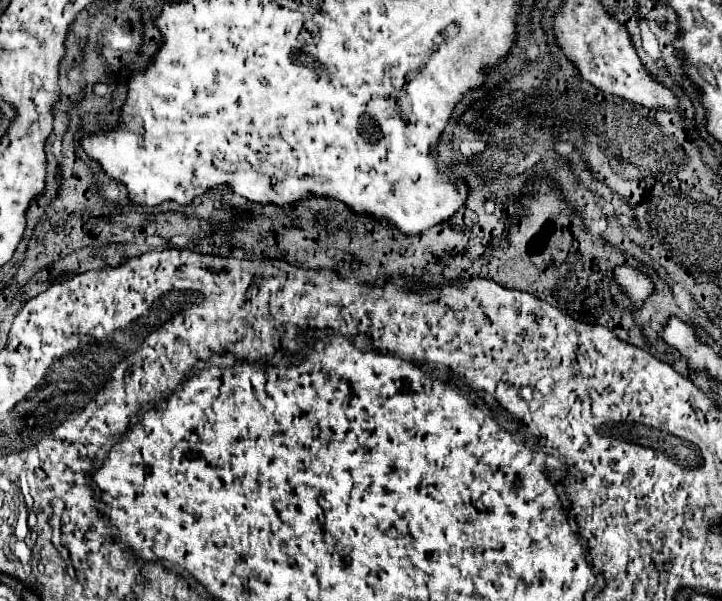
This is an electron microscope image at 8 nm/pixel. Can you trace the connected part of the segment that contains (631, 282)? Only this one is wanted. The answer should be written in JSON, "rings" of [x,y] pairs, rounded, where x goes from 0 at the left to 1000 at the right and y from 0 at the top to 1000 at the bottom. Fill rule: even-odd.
{"rings":[[[855,441],[849,448],[849,468],[860,478],[860,484],[880,514],[888,514],[893,501],[907,488],[907,471],[902,468],[899,454],[871,441]]]}

